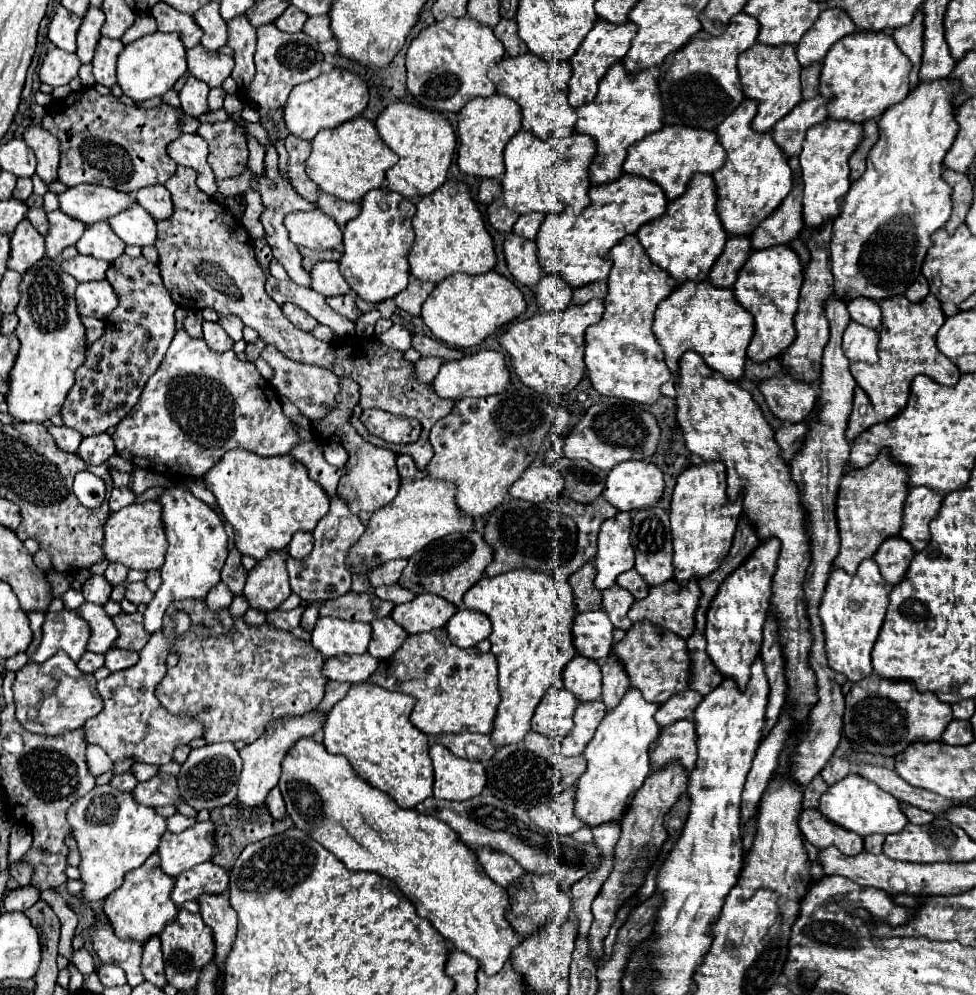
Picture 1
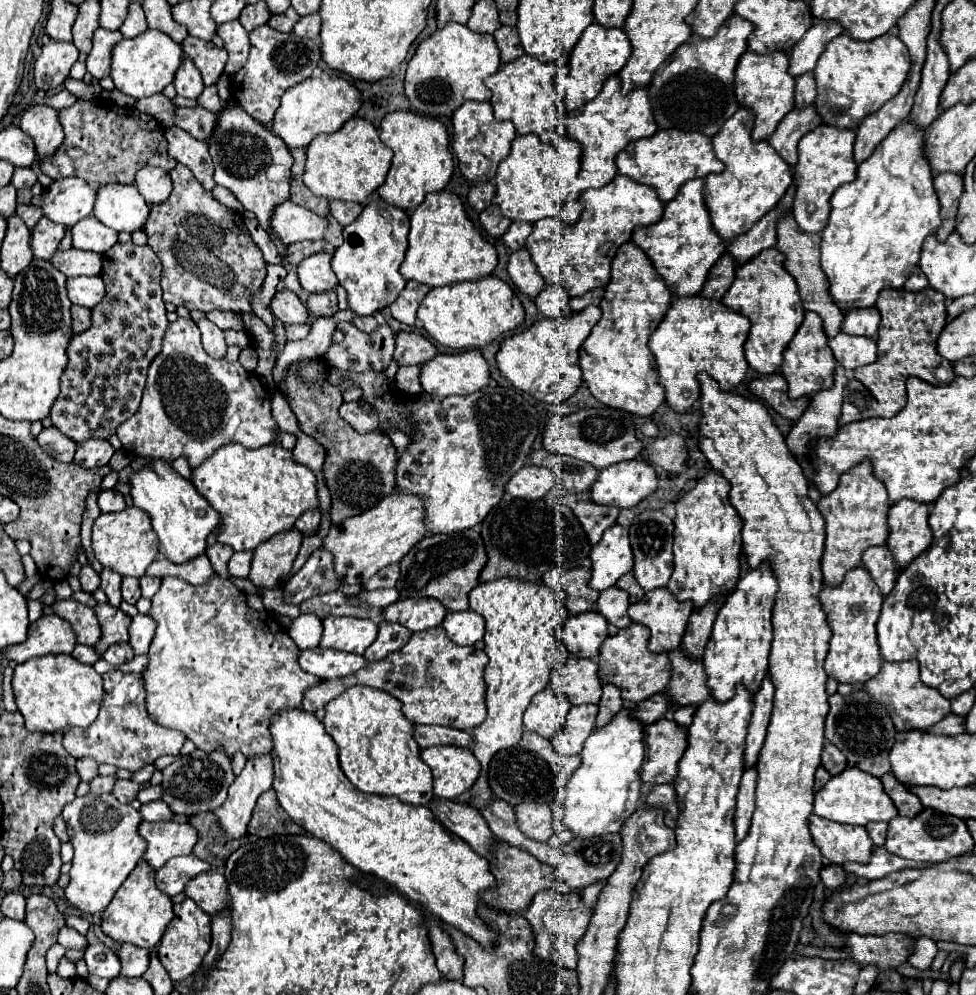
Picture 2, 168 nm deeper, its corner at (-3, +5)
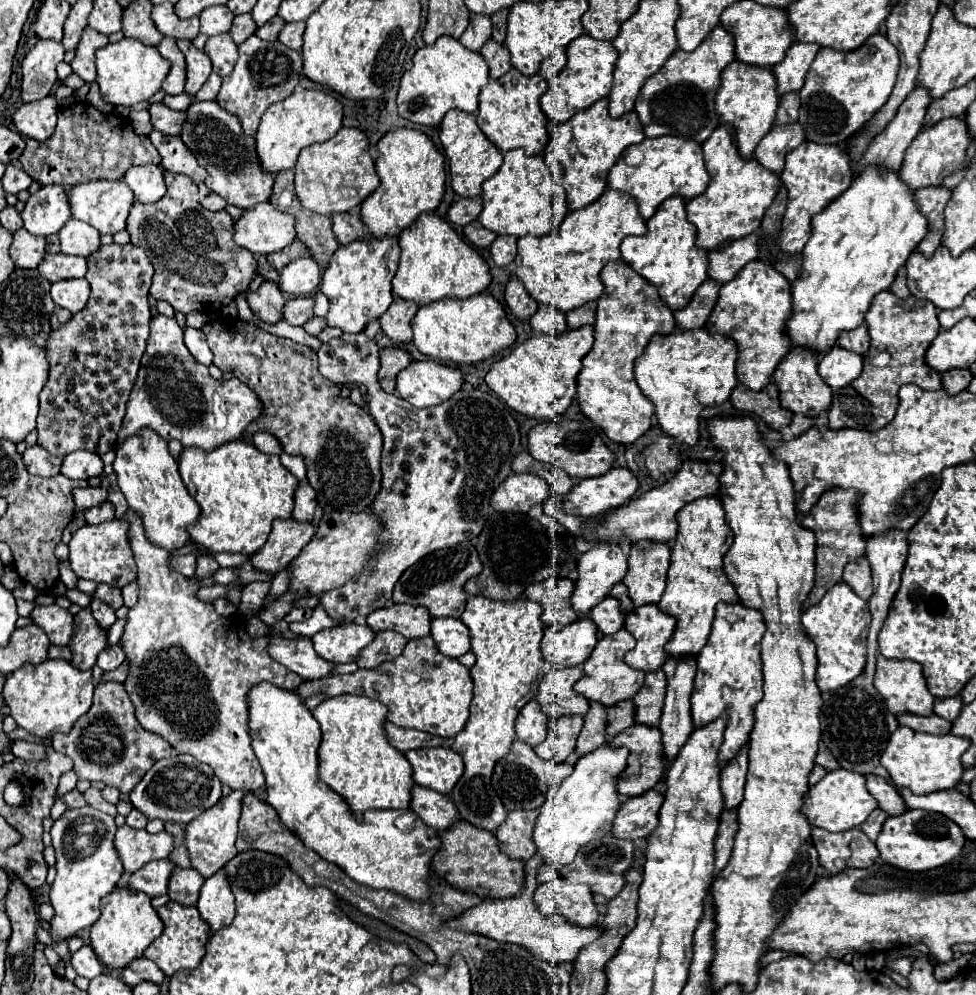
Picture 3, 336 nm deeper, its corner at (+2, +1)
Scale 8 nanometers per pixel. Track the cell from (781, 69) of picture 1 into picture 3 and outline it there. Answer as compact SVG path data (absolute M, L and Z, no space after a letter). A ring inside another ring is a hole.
M734 60L722 70L722 86L716 96L716 110L720 114L720 122L732 124L736 132L736 144L744 158L752 158L758 142L770 132L776 120L780 94L776 90L776 78L770 68L750 66L740 60Z

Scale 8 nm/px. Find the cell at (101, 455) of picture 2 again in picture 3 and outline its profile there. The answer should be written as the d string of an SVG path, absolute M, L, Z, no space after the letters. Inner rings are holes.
M76 450L64 456L62 474L68 478L92 478L92 476L102 476L102 472L104 472L104 462L96 452Z

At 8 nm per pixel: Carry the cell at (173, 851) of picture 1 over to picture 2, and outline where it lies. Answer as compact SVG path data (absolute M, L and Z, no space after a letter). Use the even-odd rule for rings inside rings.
M141 822L139 836L145 838L147 850L143 852L143 860L151 864L151 868L163 866L169 858L191 854L197 838L197 830L191 824L177 822Z

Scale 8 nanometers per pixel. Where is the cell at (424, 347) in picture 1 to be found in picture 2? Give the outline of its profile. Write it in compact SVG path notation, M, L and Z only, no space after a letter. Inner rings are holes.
M399 332L395 338L395 352L393 360L399 366L413 366L413 364L425 364L437 354L435 346L415 332Z

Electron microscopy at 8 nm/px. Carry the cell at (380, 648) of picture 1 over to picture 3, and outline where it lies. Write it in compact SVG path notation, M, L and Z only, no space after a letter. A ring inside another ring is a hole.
M382 630L382 632L376 632L376 638L374 642L370 642L358 656L356 664L360 668L376 668L380 666L382 662L388 662L388 660L394 660L396 656L402 654L404 646L406 646L406 638L394 630Z

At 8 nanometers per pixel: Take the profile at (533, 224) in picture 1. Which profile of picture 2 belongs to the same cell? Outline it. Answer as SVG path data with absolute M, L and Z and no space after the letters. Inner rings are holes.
M513 222L509 226L509 230L501 236L501 240L507 244L507 248L511 248L515 252L525 246L525 240L531 234L531 230L533 230L533 226L529 222Z

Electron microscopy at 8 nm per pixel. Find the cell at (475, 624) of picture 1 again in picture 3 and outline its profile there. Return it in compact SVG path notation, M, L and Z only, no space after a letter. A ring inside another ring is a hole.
M434 618L430 634L436 648L450 658L458 658L470 650L470 630L458 618Z

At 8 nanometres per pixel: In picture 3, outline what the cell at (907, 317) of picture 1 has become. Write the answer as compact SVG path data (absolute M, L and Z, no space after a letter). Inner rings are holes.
M880 292L870 310L866 312L866 326L870 332L870 350L864 356L864 370L852 382L852 386L876 408L898 408L898 390L904 384L916 384L922 390L942 388L942 376L924 362L924 354L932 340L940 332L936 318L936 306L930 300L920 298L898 298L896 294Z

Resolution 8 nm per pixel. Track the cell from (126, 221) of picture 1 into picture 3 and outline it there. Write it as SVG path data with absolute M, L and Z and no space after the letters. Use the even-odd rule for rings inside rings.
M90 180L90 182L76 184L70 190L72 216L82 220L82 222L88 222L96 230L100 230L100 234L122 232L126 228L126 218L130 214L132 202L134 202L132 190L122 180L116 180L116 182L110 182L110 180Z

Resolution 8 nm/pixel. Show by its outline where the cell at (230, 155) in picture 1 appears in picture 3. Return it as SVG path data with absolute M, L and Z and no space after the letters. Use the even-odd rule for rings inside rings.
M152 104L150 106L150 116L152 116L152 126L154 130L160 130L170 136L180 136L182 126L186 122L186 114L180 110L172 110L164 104Z

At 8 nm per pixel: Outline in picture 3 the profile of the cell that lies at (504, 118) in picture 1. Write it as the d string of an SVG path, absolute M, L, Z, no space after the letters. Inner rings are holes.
M450 110L444 116L440 124L440 142L450 160L450 184L454 192L458 196L480 196L482 184L502 166L502 150L482 134L476 116L462 110Z

